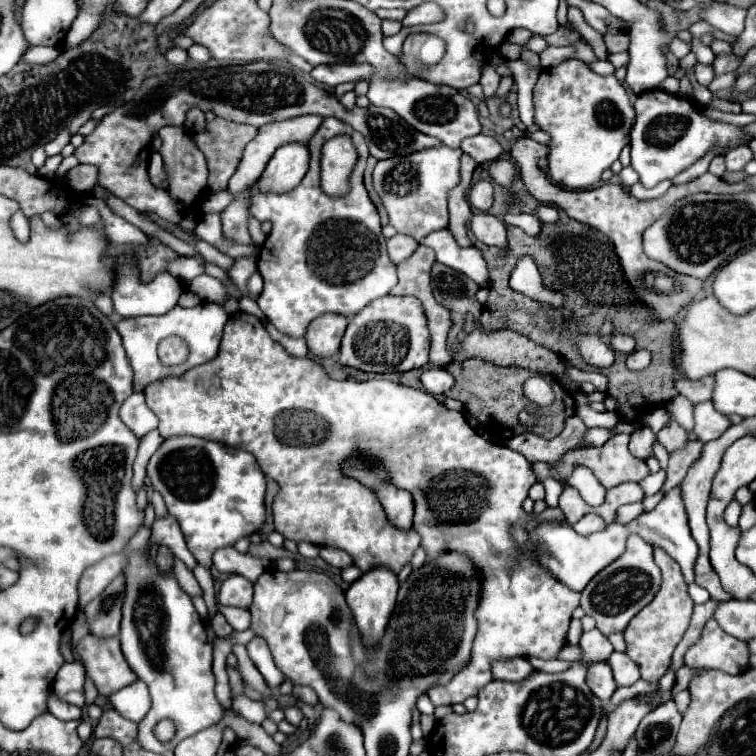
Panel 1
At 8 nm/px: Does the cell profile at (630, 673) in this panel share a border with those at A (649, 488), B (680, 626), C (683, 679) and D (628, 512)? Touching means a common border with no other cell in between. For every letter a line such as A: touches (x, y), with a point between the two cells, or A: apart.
A: apart
B: touches (634, 662)
C: apart
D: apart

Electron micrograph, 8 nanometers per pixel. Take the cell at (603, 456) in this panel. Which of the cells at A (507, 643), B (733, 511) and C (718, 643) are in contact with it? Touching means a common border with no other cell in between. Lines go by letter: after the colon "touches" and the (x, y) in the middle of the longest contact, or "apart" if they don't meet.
A: touches (533, 472)
B: apart
C: apart

